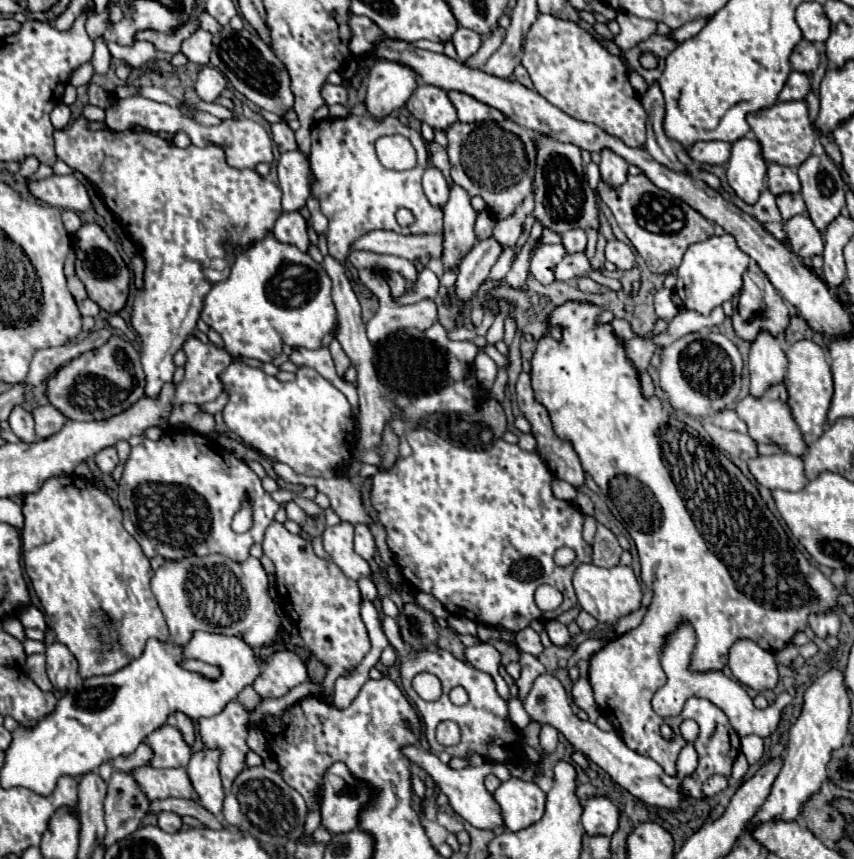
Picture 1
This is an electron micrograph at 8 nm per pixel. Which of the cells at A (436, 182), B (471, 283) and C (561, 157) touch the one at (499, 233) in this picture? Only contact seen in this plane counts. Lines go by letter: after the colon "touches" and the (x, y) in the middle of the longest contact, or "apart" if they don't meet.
A: apart
B: touches (498, 241)
C: touches (533, 202)

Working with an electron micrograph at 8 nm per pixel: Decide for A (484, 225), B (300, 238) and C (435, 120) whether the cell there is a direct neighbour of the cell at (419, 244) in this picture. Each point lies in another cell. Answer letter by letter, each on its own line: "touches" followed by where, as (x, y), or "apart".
A: apart
B: apart
C: apart

